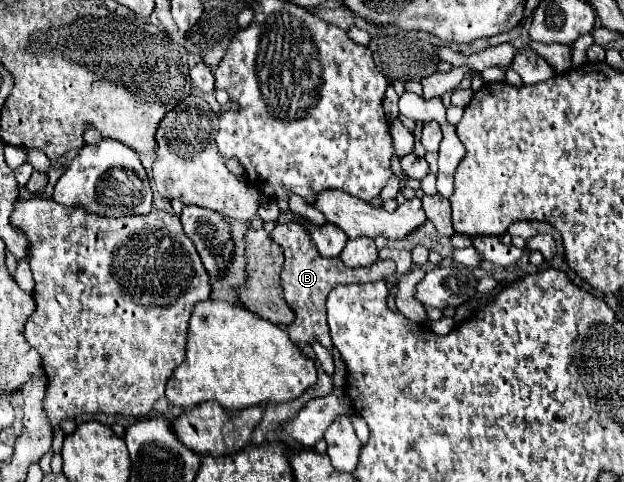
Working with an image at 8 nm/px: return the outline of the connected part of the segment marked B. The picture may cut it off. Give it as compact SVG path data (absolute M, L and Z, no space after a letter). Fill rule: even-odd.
M295 222L279 224L273 230L271 238L283 248L283 254L285 254L285 264L283 264L283 272L281 272L281 286L285 290L287 304L295 310L295 322L291 326L287 326L289 338L295 344L309 344L313 340L319 340L325 348L331 350L333 344L331 344L327 316L325 316L325 298L335 288L335 284L375 282L375 280L387 278L395 272L393 260L377 260L371 266L349 268L339 258L321 258L315 244L309 238L309 234L303 230L303 226L295 224Z

